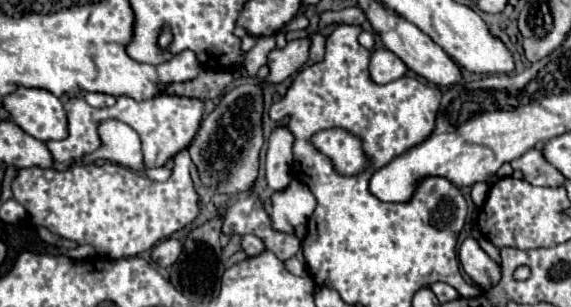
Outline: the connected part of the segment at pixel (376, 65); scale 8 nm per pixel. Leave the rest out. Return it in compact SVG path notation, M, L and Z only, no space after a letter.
M377 49L371 55L369 71L375 83L389 83L405 75L405 63L393 51Z

